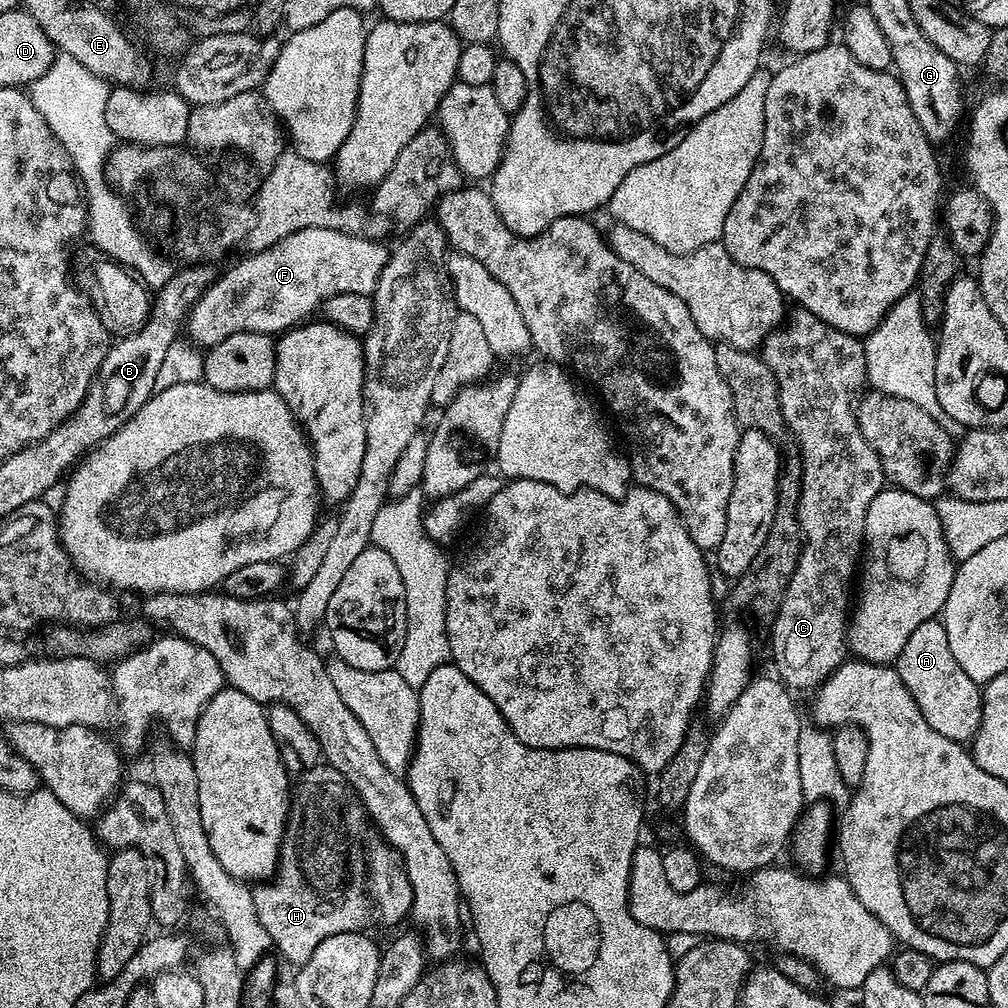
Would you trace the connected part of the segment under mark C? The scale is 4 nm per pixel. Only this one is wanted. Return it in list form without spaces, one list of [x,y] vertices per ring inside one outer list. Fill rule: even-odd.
[[[796,306],[787,313],[784,323],[765,338],[762,355],[776,379],[785,429],[790,436],[792,432],[801,456],[798,463],[800,501],[796,513],[802,547],[794,574],[786,586],[786,594],[780,600],[780,609],[771,621],[772,660],[776,663],[775,675],[785,688],[815,690],[845,663],[849,655],[850,601],[854,596],[854,581],[865,547],[864,519],[870,502],[874,502],[876,495],[884,491],[886,477],[878,454],[870,442],[866,442],[860,423],[856,420],[858,397],[865,391],[868,379],[864,340],[861,337],[846,334],[810,314],[810,310]]]

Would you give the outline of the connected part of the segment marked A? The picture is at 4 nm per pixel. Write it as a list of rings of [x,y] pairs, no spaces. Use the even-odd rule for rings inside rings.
[[[939,619],[922,622],[922,626],[906,638],[906,646],[902,646],[902,654],[894,662],[894,667],[906,690],[910,690],[910,698],[914,698],[922,718],[926,718],[933,730],[938,730],[942,738],[971,741],[982,722],[982,688],[970,678],[970,674],[966,674],[966,670],[962,670],[962,666],[958,666]]]

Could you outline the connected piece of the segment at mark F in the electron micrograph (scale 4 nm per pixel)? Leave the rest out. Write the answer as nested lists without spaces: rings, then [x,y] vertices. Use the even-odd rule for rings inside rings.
[[[307,228],[282,238],[266,250],[245,255],[245,260],[238,261],[225,276],[217,275],[212,285],[200,296],[199,304],[193,304],[190,323],[186,328],[186,332],[192,335],[191,343],[207,350],[230,338],[230,334],[283,334],[303,325],[311,317],[308,315],[316,307],[319,309],[331,296],[362,294],[371,297],[388,261],[390,248],[376,240],[367,240],[366,237],[364,234],[339,232],[337,228]]]

